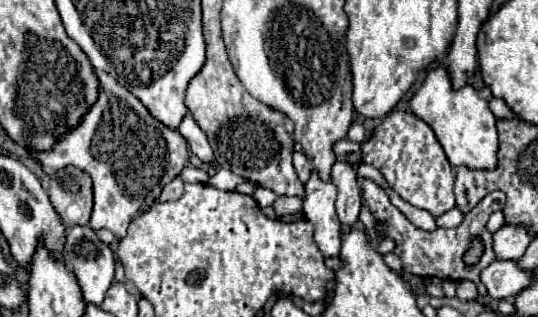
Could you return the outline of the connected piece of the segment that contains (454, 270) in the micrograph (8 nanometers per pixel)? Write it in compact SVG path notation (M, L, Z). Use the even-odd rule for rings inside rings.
M358 179L358 185L362 187L364 191L364 197L366 197L366 203L374 215L374 219L382 219L388 223L388 229L386 229L386 235L390 239L396 241L396 249L394 249L394 255L400 257L402 261L402 267L412 273L412 275L418 275L418 277L438 277L438 279L452 279L452 281L462 281L462 279L468 279L468 281L474 281L478 285L478 293L484 297L486 295L486 289L482 287L478 275L484 267L488 267L492 261L494 261L494 251L492 251L492 235L486 233L486 223L488 223L488 217L498 211L498 209L504 209L504 203L506 203L506 195L502 191L492 191L488 193L470 213L464 215L464 221L456 227L456 229L436 229L432 233L428 231L422 231L418 227L414 227L388 199L388 195L372 181L368 179ZM474 239L480 239L482 245L484 245L484 253L480 257L478 263L474 265L466 265L464 261L464 253L470 249L472 241Z

